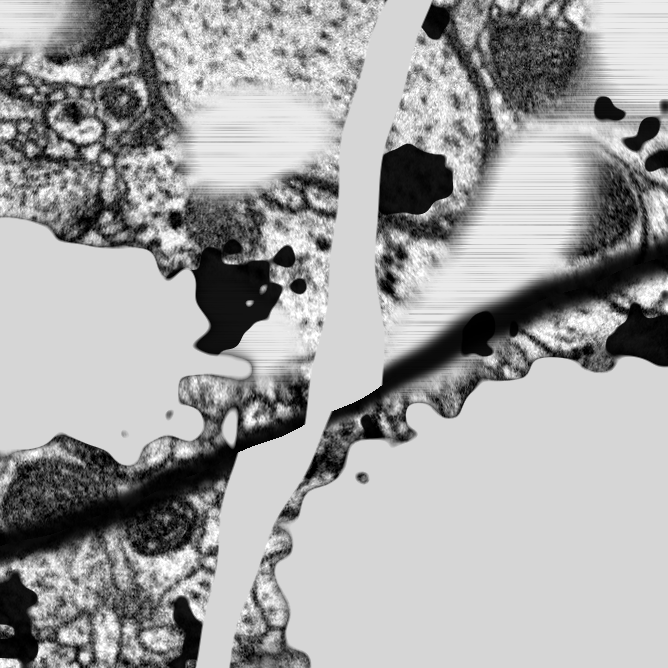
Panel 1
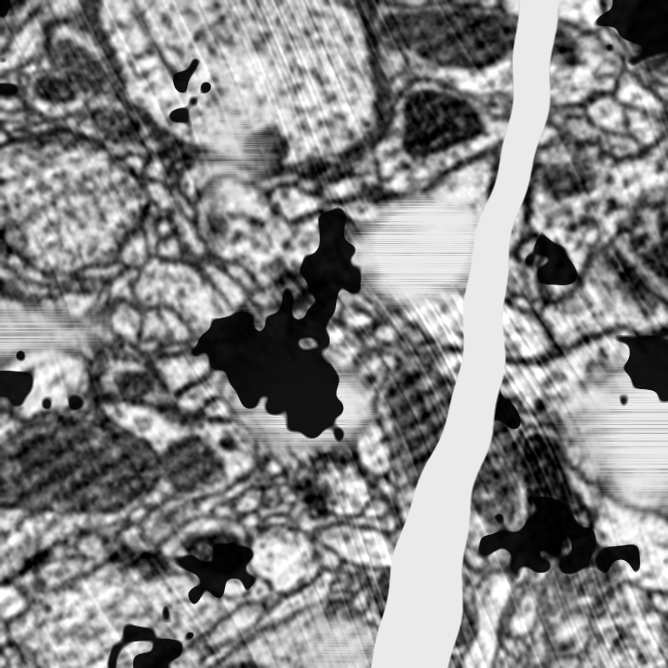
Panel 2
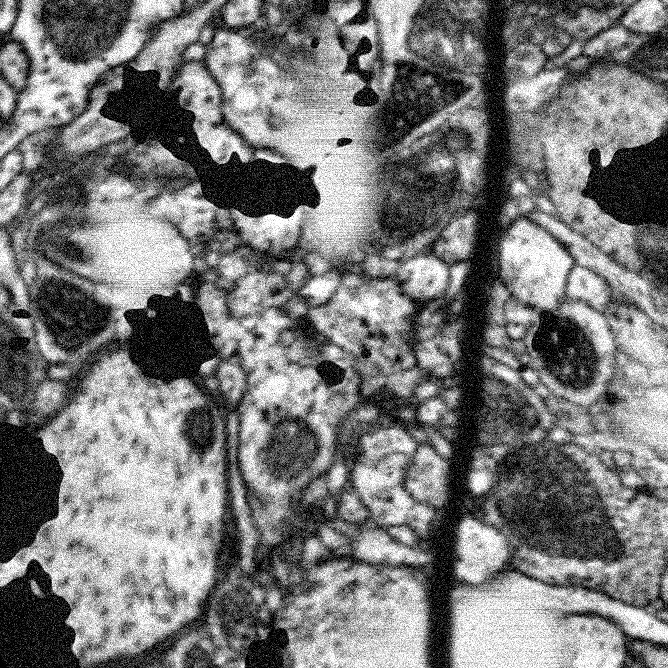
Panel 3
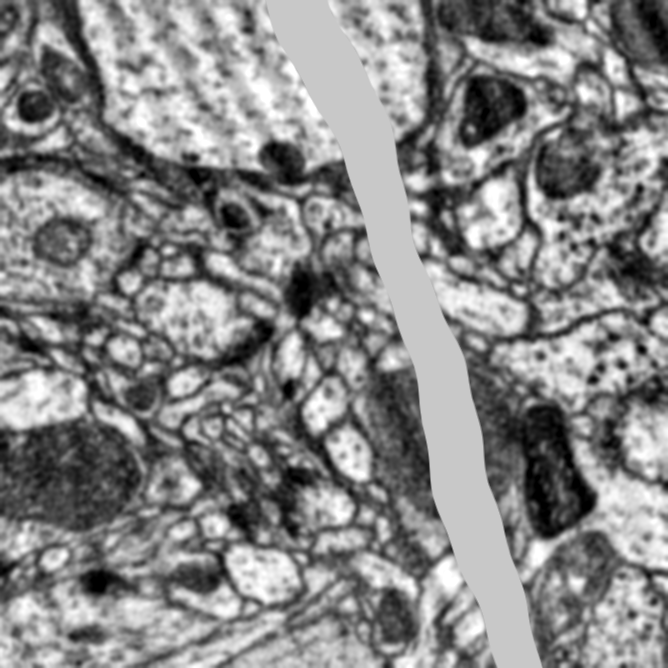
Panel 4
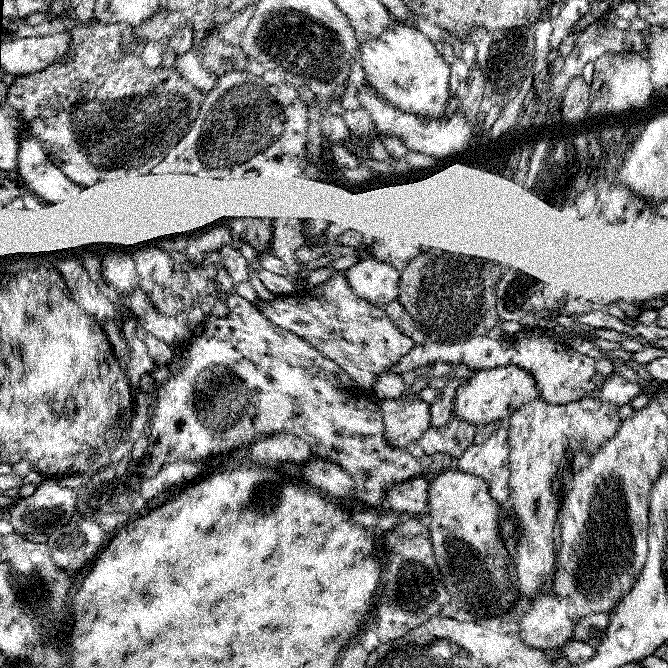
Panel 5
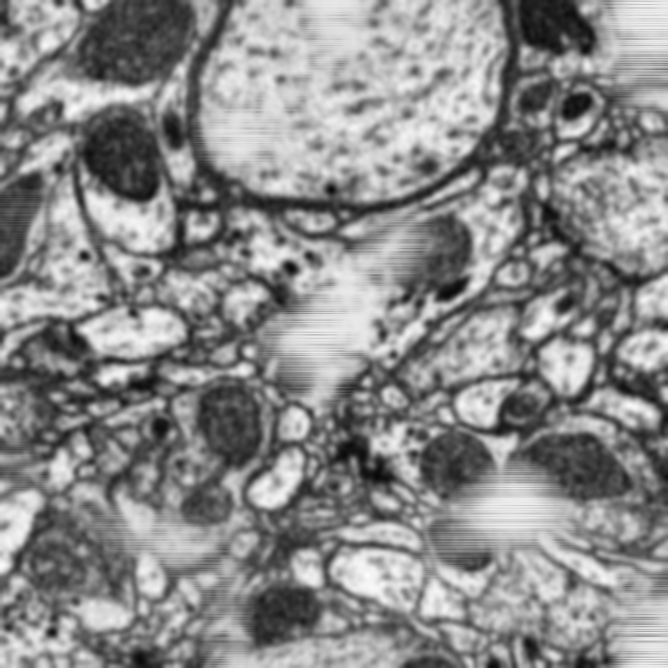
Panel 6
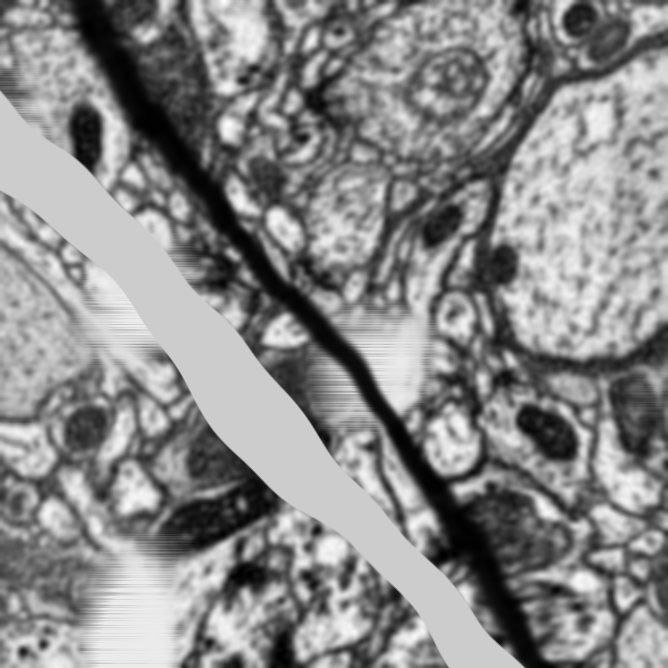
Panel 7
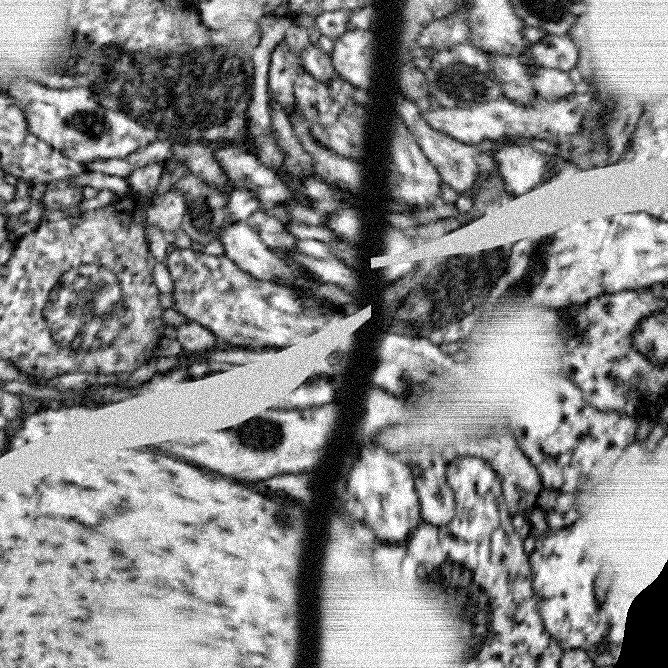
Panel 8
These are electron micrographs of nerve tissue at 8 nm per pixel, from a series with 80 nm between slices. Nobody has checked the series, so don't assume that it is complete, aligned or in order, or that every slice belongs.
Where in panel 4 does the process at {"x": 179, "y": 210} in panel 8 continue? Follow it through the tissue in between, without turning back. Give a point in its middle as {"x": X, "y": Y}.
{"x": 128, "y": 354}

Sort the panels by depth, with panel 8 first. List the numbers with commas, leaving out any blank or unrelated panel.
8, 7, 4, 2, 3, 5, 6, 1

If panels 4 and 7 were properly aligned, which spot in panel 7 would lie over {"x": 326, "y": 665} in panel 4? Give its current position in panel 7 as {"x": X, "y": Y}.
{"x": 29, "y": 345}

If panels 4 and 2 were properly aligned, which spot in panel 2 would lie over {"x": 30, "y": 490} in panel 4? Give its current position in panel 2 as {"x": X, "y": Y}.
{"x": 35, "y": 482}

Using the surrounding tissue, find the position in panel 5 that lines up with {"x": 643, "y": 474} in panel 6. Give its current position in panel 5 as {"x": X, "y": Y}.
{"x": 59, "y": 127}

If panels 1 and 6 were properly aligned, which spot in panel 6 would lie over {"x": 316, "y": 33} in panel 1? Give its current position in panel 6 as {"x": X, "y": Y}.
{"x": 308, "y": 39}

